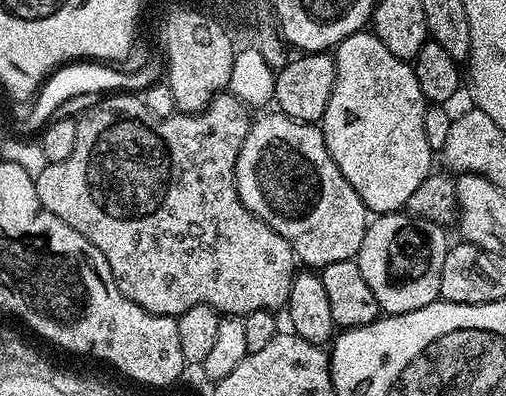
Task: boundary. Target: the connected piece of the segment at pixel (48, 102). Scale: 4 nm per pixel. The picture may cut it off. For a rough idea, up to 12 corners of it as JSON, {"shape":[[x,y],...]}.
{"shape":[[97,60],[59,67],[40,87],[27,122],[38,131],[73,98],[141,92],[165,64],[131,71]]}

